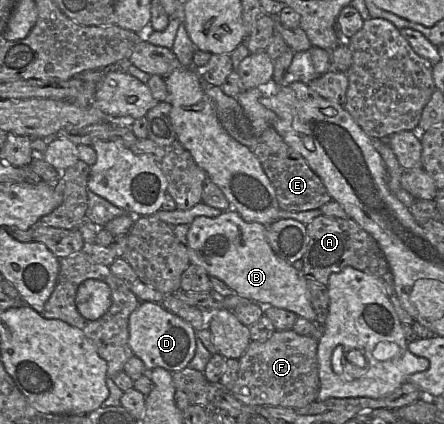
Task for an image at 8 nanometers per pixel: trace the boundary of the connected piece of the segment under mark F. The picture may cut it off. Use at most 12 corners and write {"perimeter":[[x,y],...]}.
{"perimeter":[[276,330],[251,341],[230,393],[302,408],[320,385],[318,340]]}

